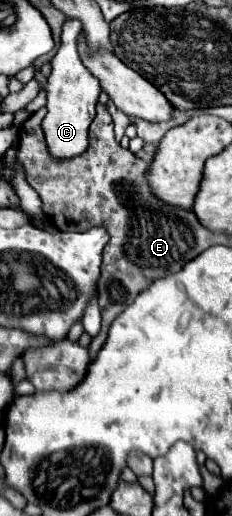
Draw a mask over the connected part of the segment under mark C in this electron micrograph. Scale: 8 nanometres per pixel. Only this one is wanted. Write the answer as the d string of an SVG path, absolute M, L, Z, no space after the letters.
M67 19L63 25L63 35L61 35L61 47L57 55L51 61L51 75L47 77L47 115L41 123L43 133L45 133L45 143L49 149L49 155L57 161L71 159L77 155L83 155L89 147L89 125L95 117L95 105L101 93L99 79L85 69L81 63L79 51L77 51L77 37L81 33L81 23L77 19Z

